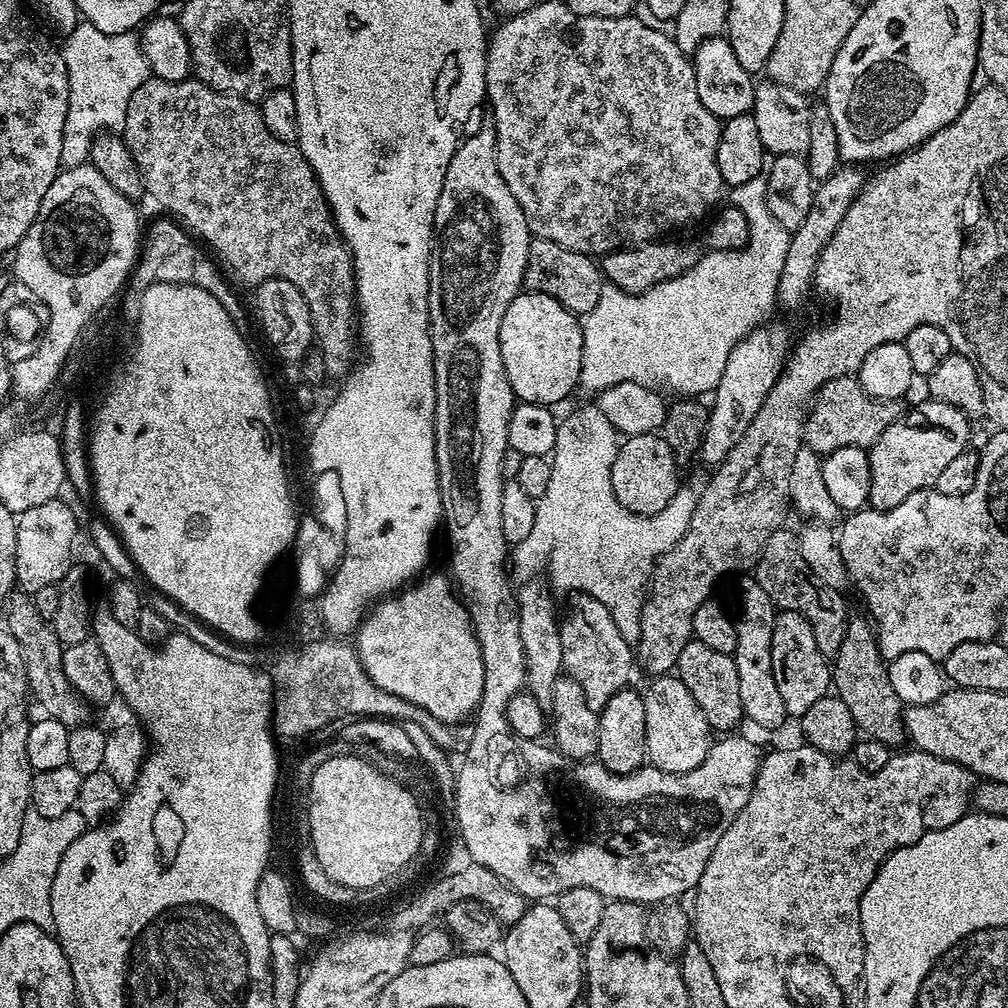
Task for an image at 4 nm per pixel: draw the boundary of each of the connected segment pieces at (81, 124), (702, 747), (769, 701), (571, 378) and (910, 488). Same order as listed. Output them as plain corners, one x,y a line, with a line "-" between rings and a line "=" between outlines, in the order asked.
81,22
76,25
76,29
69,36
63,37
62,51
68,75
68,109
66,110
66,126
64,127
60,163
64,168
73,168
89,159
92,141
97,136
105,130
123,129
130,98
134,94
134,90
138,90
138,86
142,86
142,82
149,79
150,73
144,52
140,48
139,39
127,32
102,34
102,30
98,30
94,25
=
665,674
655,677
651,683
642,692
646,706
647,763
670,774
682,774
694,770
694,766
702,766
714,743
714,733
708,727
706,714
702,714
698,702
694,702
679,676
=
744,578
740,584
740,613
734,619
738,630
738,646
732,653
738,666
738,686
742,697
744,720
753,720
760,728
780,728
784,720
789,719
786,706
782,703
782,694
774,683
774,662
770,650
774,646
774,626
778,609
773,604
770,594
758,586
755,578
=
521,290
506,306
506,314
502,314
498,342
502,366
517,401
556,406
559,400
577,391
582,370
582,324
554,298
=
924,398
921,404
909,407
903,416
890,422
890,426
882,430
882,438
867,449
870,464
868,504
885,512
898,506
898,502
906,502
915,491
933,487
942,469
969,447
968,420
969,413
950,406
950,402

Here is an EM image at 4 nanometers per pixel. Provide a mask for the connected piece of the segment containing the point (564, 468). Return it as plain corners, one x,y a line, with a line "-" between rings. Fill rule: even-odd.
595,406
589,408
580,408
573,416
568,416
565,420
561,419
556,426
556,437
554,438
554,450
550,457
552,461
552,469
550,470
550,483
546,485
546,494
542,494
542,498
536,501
536,513
534,514
534,527
530,529
530,535
515,545
516,564
520,568
525,568
528,572
545,572
548,575
547,583
553,589
557,588
560,592
572,592
571,594
583,594
585,596
593,596
598,602
602,602
602,606
606,606
606,610
610,610
610,614
614,618
614,622
618,626
618,630
622,630
622,638
626,638
626,642
633,646
639,645
640,635
642,634
642,612
644,610
644,602
646,599
646,589
649,587
652,579
652,572
656,568
656,562
662,554
666,554
666,550
670,550
682,538
682,534
686,534
686,530
690,526
690,518
694,518
694,510
698,506
698,498
702,494
706,480
702,475
692,476
688,481
681,483
676,489
674,498
670,498
670,502
666,506
666,510
658,510
658,514
653,516
639,516
630,510
626,510
626,506
622,506
622,502
618,502
618,498
614,494
614,486
612,485
612,463
618,454
621,441
618,439
616,425
612,424
602,414
602,410

